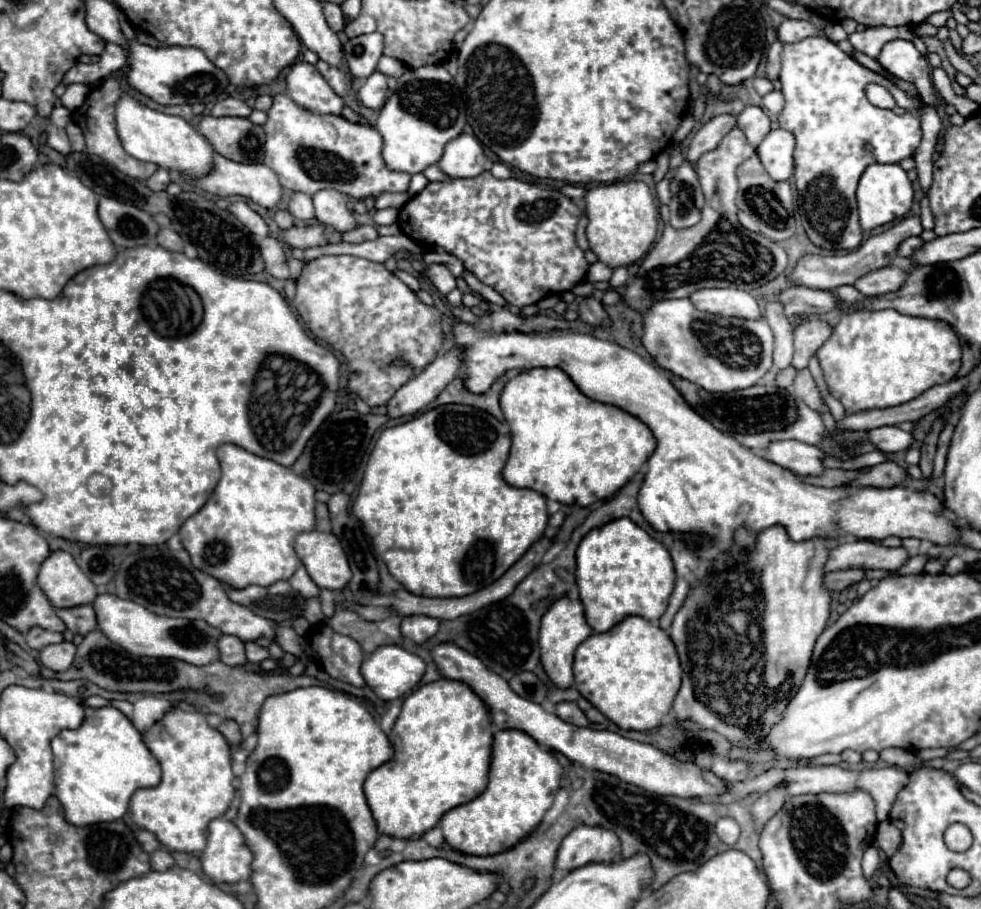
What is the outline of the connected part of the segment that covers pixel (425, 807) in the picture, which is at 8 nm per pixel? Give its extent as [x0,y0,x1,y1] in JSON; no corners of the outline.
[364,678,492,838]

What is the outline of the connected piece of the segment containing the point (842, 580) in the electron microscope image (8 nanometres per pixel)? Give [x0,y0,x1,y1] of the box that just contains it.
[824,570,864,592]

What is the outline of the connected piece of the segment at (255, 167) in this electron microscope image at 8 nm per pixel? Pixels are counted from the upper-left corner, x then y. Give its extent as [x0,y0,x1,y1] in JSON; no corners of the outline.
[196,154,284,208]

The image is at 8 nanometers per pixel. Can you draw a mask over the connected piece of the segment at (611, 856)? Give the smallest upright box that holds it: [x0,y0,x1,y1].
[556,826,620,872]

